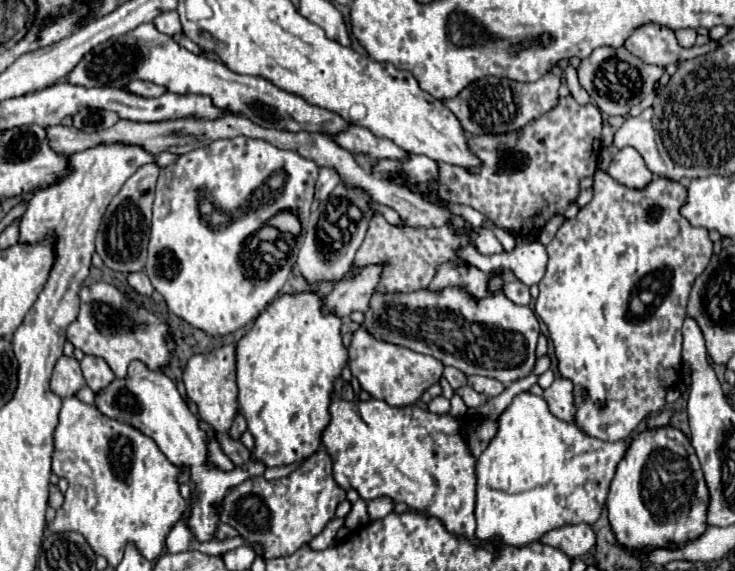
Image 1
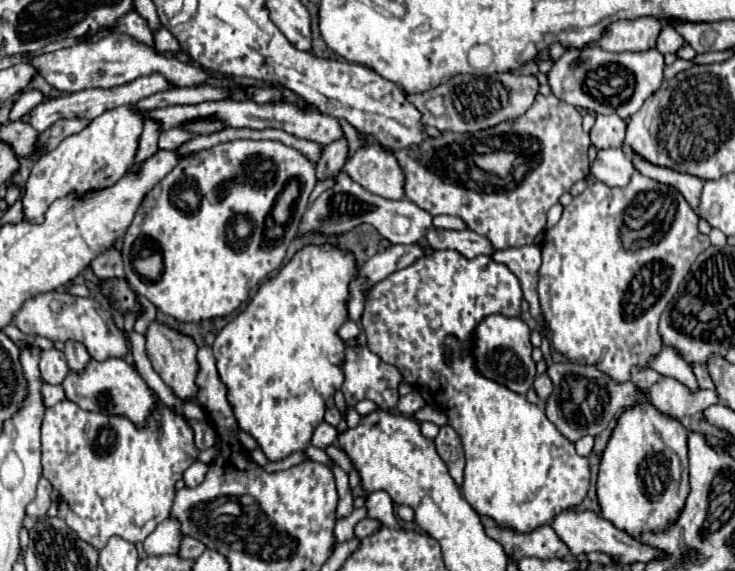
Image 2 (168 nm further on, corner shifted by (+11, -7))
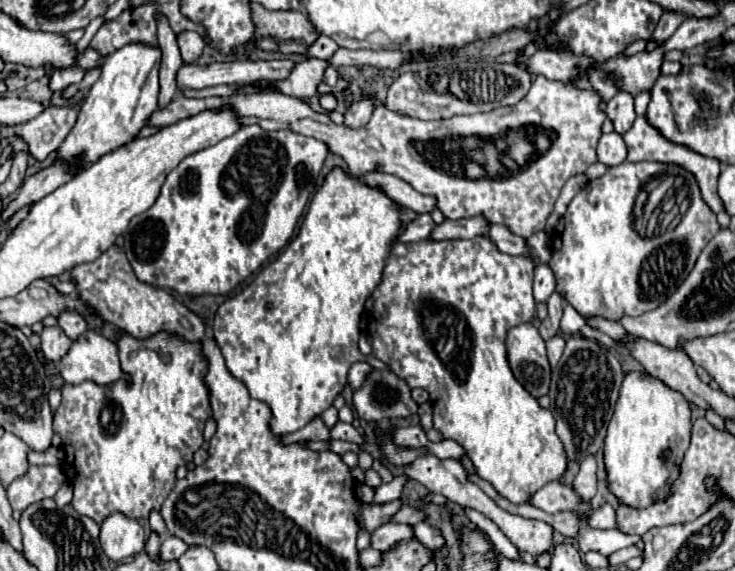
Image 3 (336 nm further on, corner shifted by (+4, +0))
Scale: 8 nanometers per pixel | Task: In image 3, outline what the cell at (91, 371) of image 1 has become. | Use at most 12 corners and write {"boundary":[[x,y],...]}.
{"boundary":[[78,312],[60,314],[58,324],[70,340],[88,330]]}

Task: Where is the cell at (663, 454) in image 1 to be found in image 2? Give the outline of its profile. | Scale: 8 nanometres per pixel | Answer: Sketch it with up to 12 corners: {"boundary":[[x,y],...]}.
{"boundary":[[649,399],[599,465],[601,515],[665,531],[689,495],[687,435]]}

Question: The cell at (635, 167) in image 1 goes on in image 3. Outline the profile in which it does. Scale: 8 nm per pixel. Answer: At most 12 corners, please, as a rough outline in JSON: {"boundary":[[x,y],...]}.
{"boundary":[[602,134],[598,162],[622,164],[628,148],[620,134]]}

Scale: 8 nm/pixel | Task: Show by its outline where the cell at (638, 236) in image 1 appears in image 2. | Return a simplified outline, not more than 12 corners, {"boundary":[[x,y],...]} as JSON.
{"boundary":[[595,181],[545,233],[553,347],[619,383],[711,245],[677,189]]}

